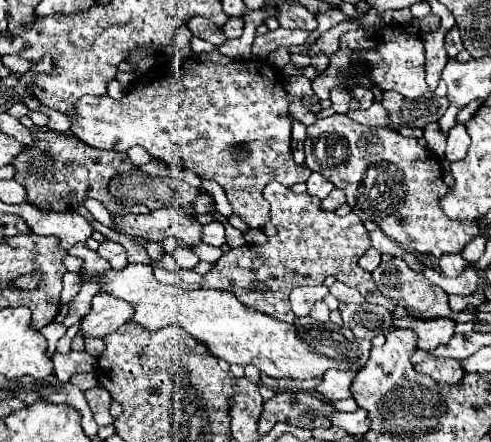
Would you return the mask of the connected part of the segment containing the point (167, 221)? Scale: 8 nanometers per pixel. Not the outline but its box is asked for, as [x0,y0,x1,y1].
[111,207,201,245]

